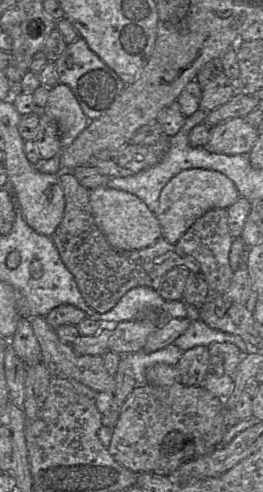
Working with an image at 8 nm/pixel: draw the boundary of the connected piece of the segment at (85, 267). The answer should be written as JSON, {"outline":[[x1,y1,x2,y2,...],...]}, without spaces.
{"outline":[[63,170,58,177,64,193,65,207,62,221,50,237,64,265,73,275,84,301,94,311,108,312,125,293,135,287,149,287,157,291,164,275,174,267,181,266,189,272,200,273,200,267,192,257,162,237,140,250,113,249,95,223,89,190,79,183,71,171]]}

